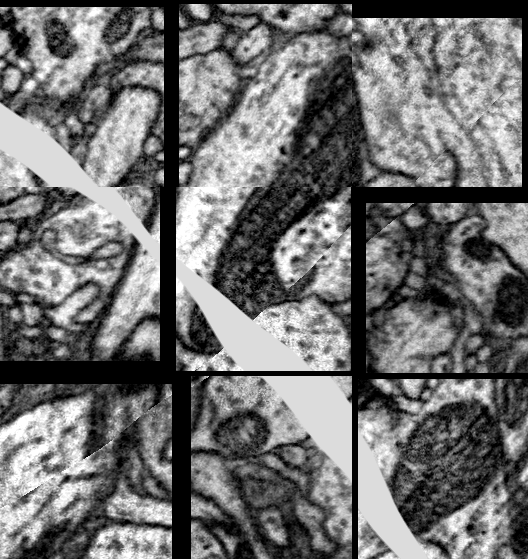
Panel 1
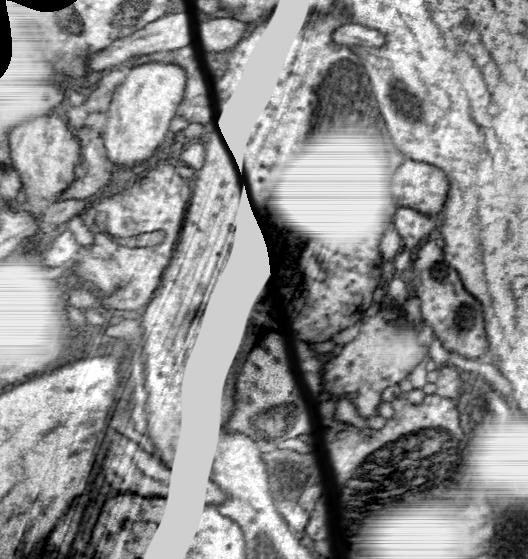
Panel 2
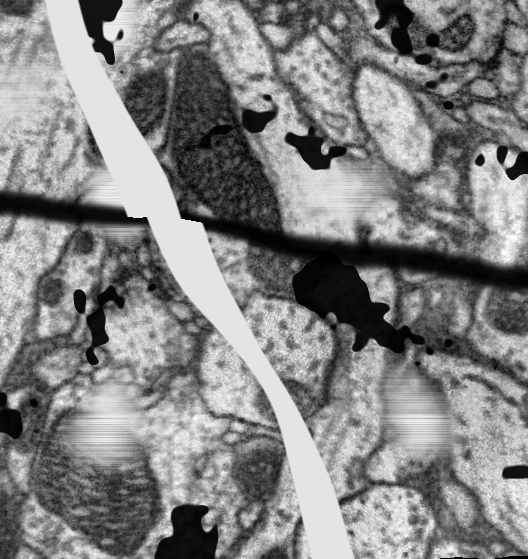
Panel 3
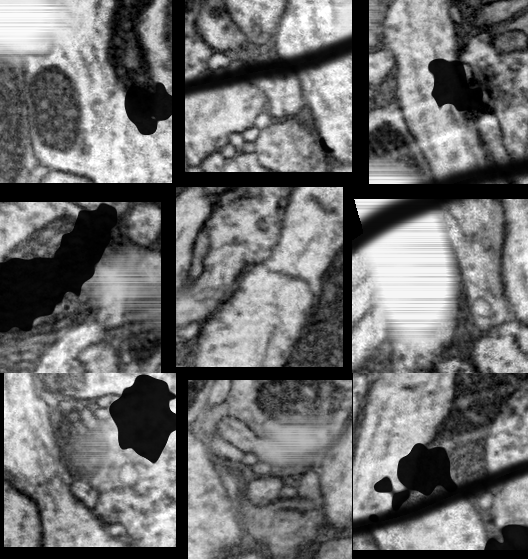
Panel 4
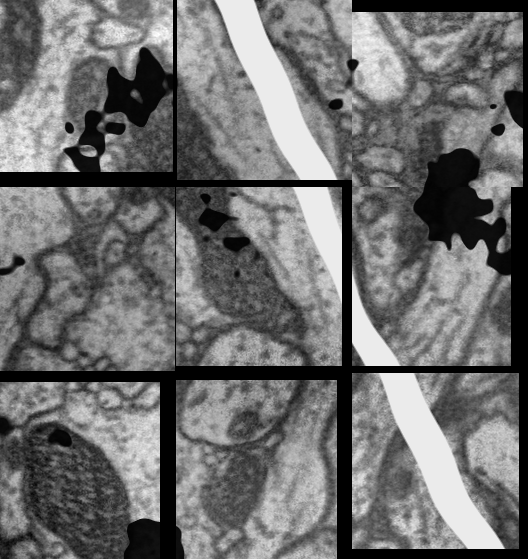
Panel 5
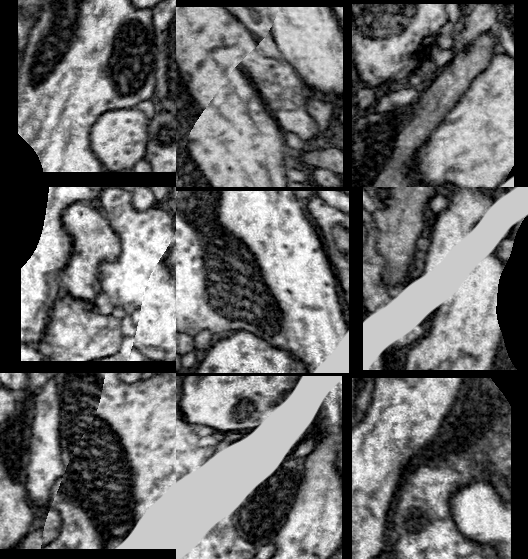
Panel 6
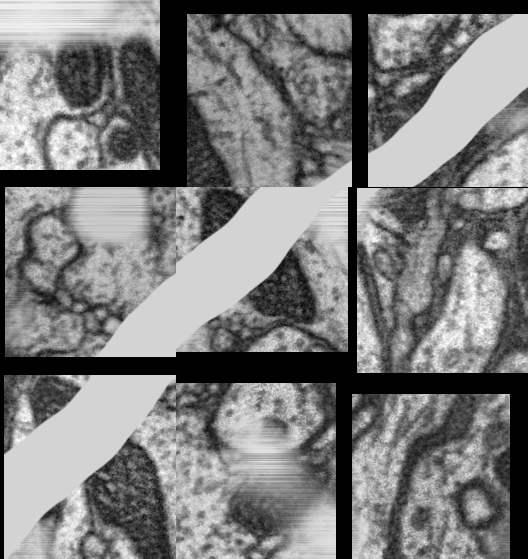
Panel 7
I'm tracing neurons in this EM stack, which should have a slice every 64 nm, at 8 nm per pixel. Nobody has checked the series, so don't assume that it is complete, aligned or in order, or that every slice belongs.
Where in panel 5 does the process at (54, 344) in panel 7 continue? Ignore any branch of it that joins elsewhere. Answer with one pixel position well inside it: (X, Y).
(22, 389)

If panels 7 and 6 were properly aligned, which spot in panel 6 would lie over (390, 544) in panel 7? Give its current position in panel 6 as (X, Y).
(380, 541)

